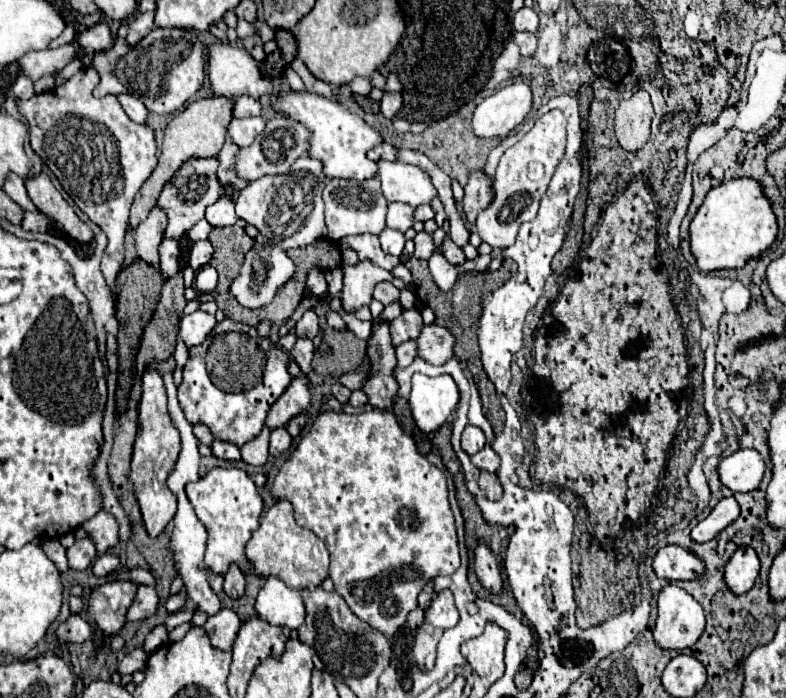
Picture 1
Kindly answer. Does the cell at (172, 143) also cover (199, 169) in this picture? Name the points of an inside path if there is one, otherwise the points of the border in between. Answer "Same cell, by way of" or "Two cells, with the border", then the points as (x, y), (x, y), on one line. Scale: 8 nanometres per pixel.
Two cells, with the border (156, 207), (157, 200), (165, 184), (175, 176), (183, 167), (183, 164), (192, 159), (216, 157)

